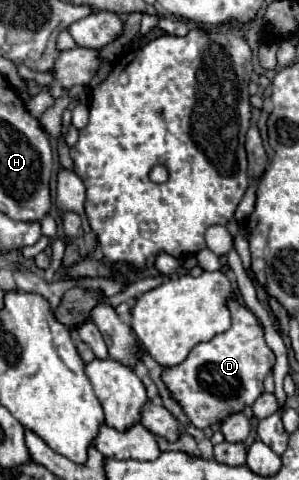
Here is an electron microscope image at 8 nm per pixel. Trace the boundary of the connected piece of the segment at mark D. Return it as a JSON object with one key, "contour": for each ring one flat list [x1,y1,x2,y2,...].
{"contour":[[238,299,226,301,226,307,230,309,230,315,232,315,230,329,224,331,222,335,216,335,214,339,210,339,206,343,194,345,192,351,188,353,188,357,180,365,170,367,170,369,166,367,162,371,162,381,168,387,172,399,182,407,186,417,198,429,206,429,214,423,224,421,234,411,244,411,246,407,250,407,256,401,256,397,260,397,264,393,264,379,272,371,274,361,276,361,272,349,264,341,264,331,262,331,260,321,256,319,256,315,250,309,246,309,244,305,240,305]]}

